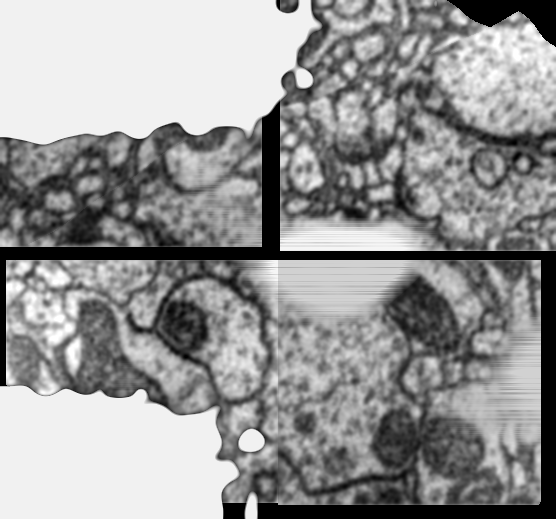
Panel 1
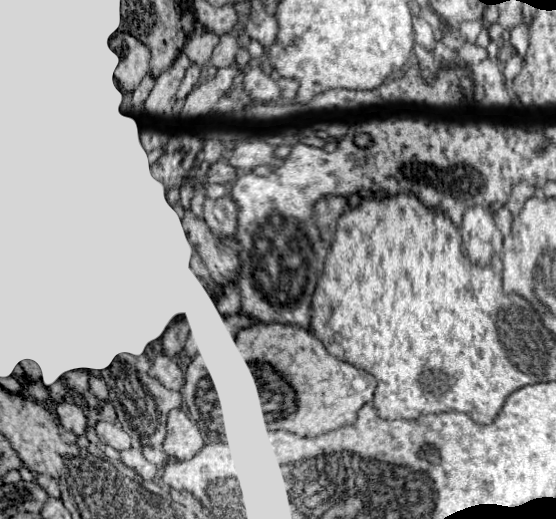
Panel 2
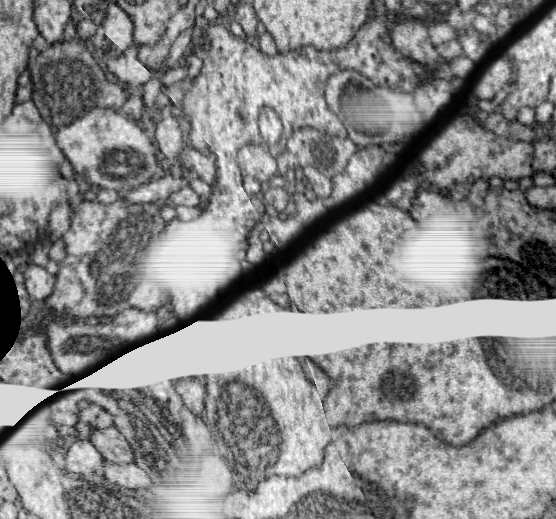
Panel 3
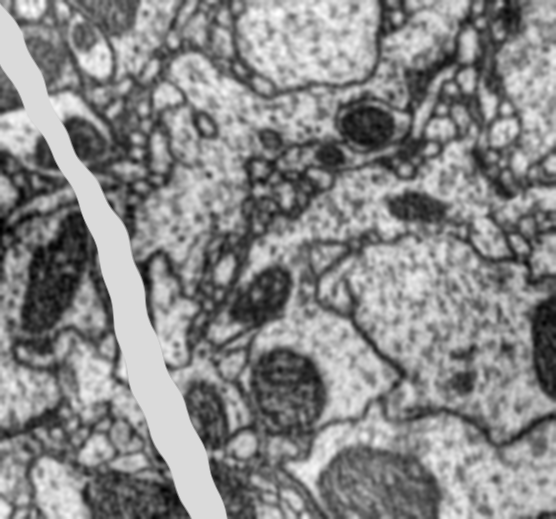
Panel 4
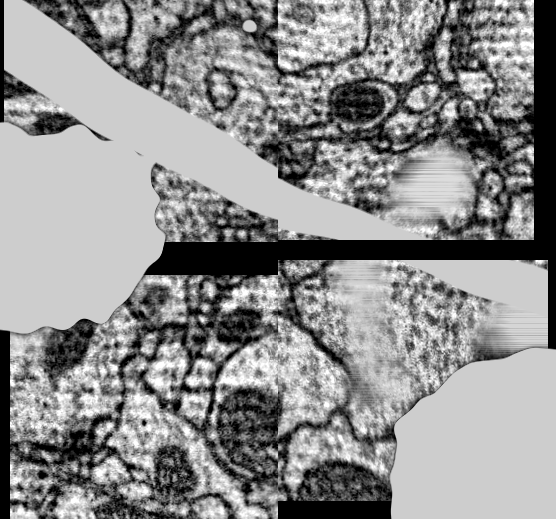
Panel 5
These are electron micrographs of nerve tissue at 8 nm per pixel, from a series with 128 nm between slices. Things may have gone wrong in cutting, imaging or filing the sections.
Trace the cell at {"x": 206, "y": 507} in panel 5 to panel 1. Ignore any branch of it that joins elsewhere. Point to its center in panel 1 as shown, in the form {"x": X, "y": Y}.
{"x": 144, "y": 306}

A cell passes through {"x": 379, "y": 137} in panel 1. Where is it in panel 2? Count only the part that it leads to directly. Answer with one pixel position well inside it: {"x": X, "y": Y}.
{"x": 262, "y": 88}

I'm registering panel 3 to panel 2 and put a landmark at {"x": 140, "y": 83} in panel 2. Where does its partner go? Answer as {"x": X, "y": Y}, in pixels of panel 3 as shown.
{"x": 132, "y": 37}

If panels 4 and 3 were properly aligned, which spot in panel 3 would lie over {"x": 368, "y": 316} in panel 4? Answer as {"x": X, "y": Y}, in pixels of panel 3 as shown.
{"x": 296, "y": 283}

